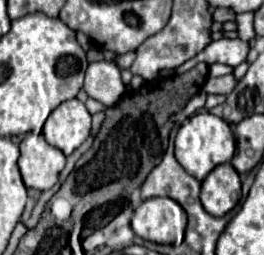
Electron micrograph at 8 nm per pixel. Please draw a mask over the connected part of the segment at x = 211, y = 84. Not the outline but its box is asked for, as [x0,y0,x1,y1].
[204,75,238,95]

